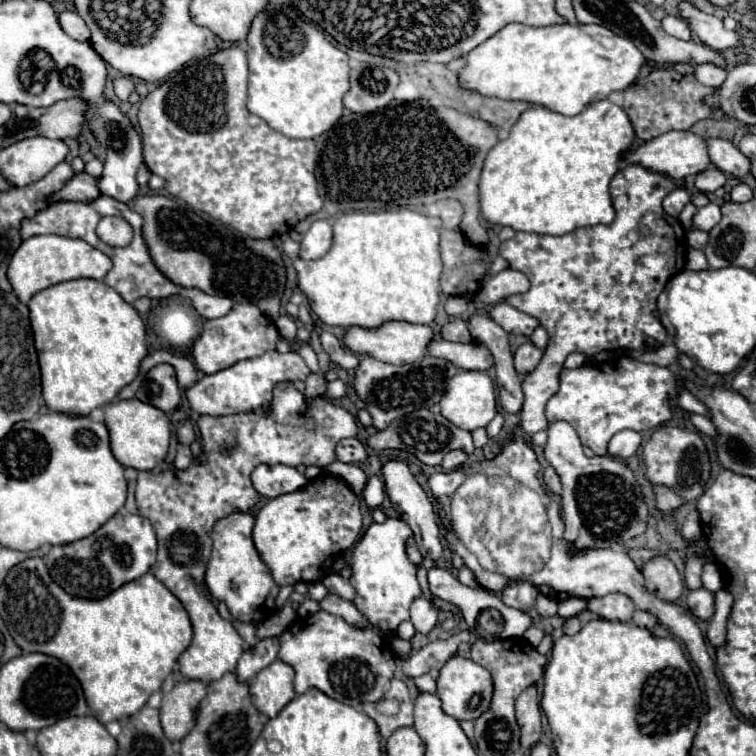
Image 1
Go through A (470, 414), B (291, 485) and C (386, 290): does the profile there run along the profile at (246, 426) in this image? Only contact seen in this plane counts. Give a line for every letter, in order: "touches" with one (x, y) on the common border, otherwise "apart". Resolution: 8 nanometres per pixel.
A: apart
B: touches (266, 464)
C: apart

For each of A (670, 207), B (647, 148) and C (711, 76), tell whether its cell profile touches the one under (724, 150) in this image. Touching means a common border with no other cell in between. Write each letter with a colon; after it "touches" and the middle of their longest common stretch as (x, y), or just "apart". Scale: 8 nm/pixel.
A: apart
B: touches (707, 152)
C: apart

